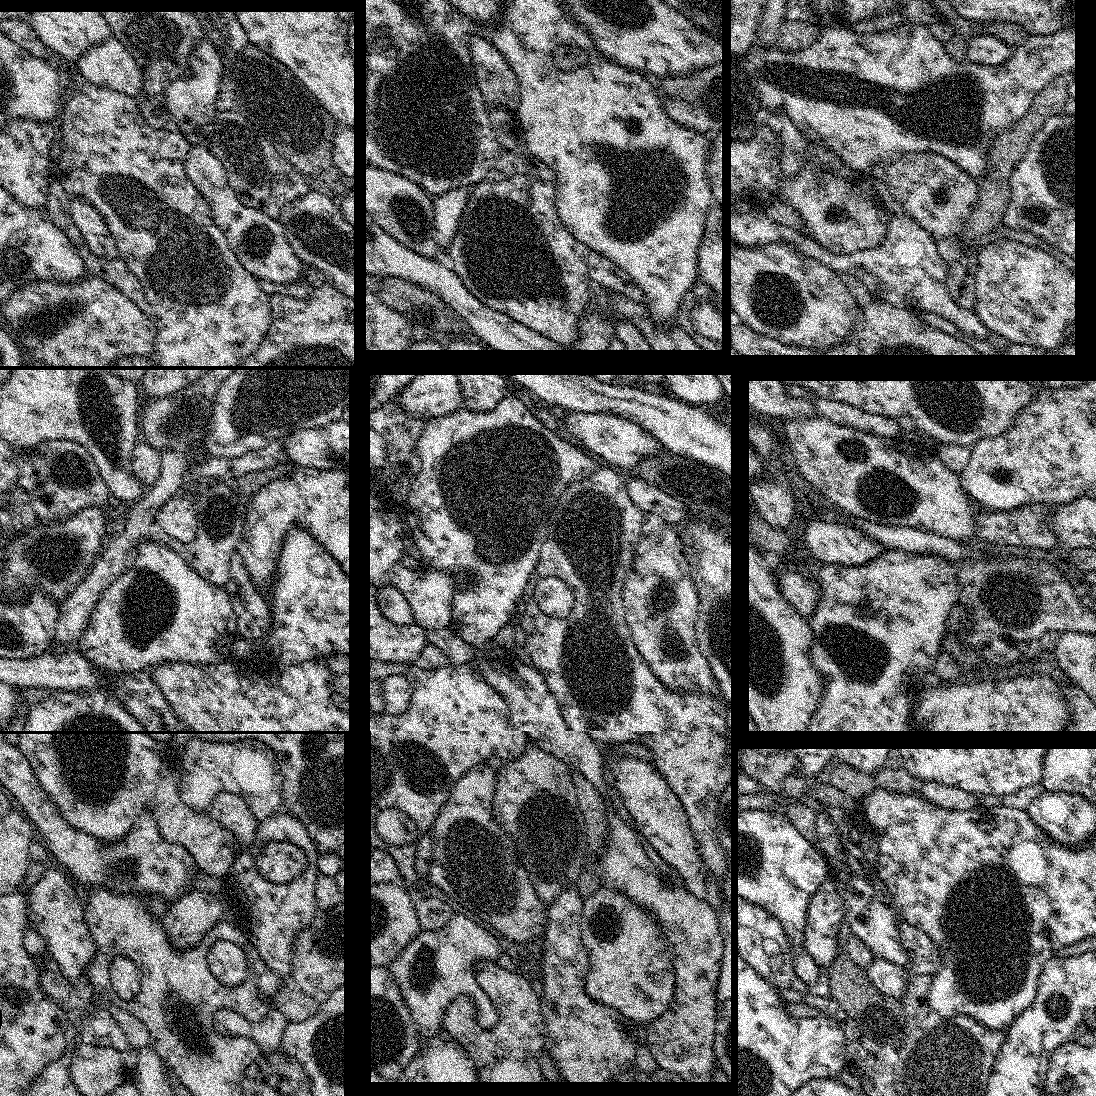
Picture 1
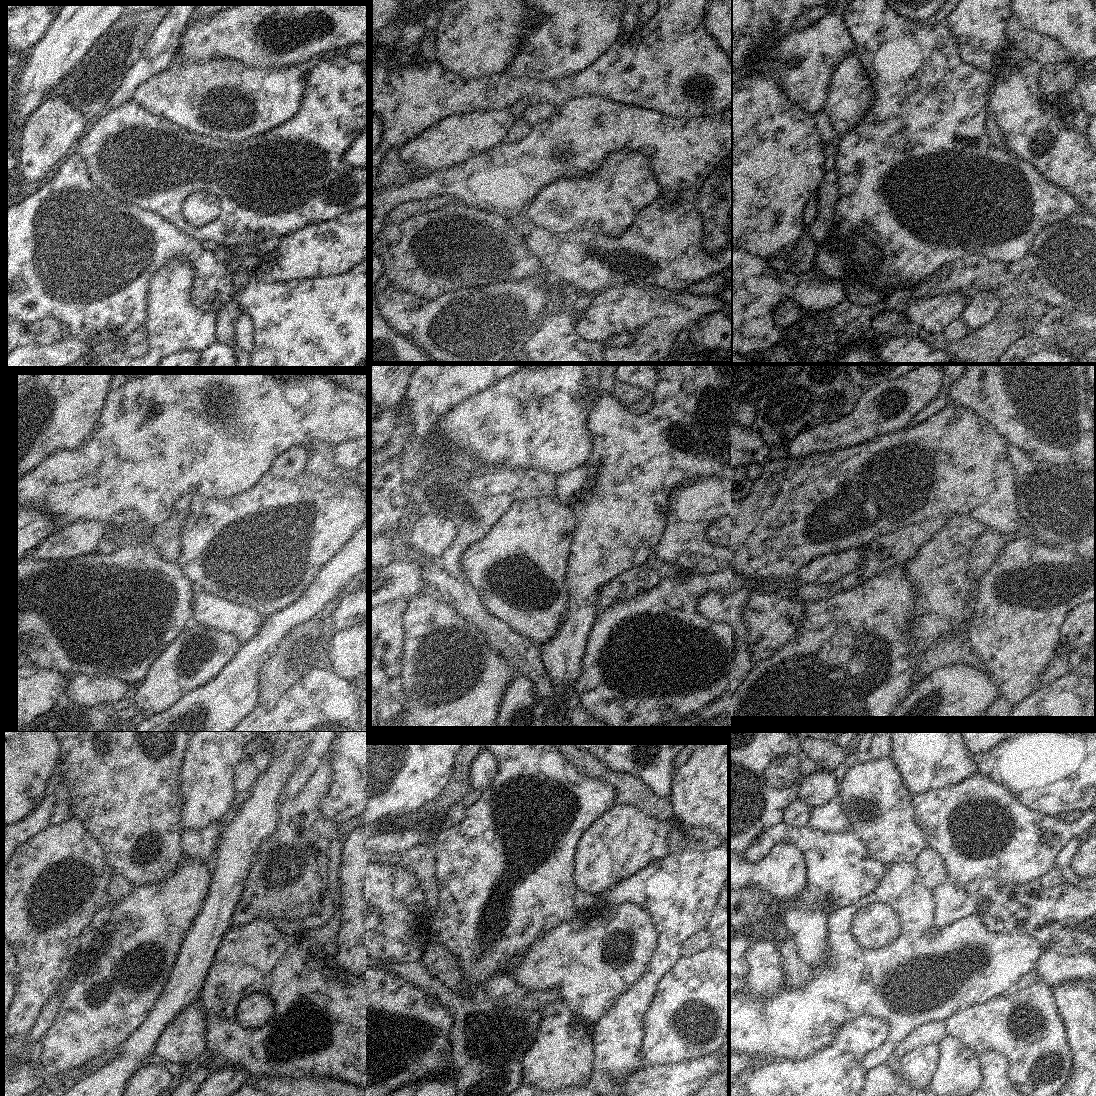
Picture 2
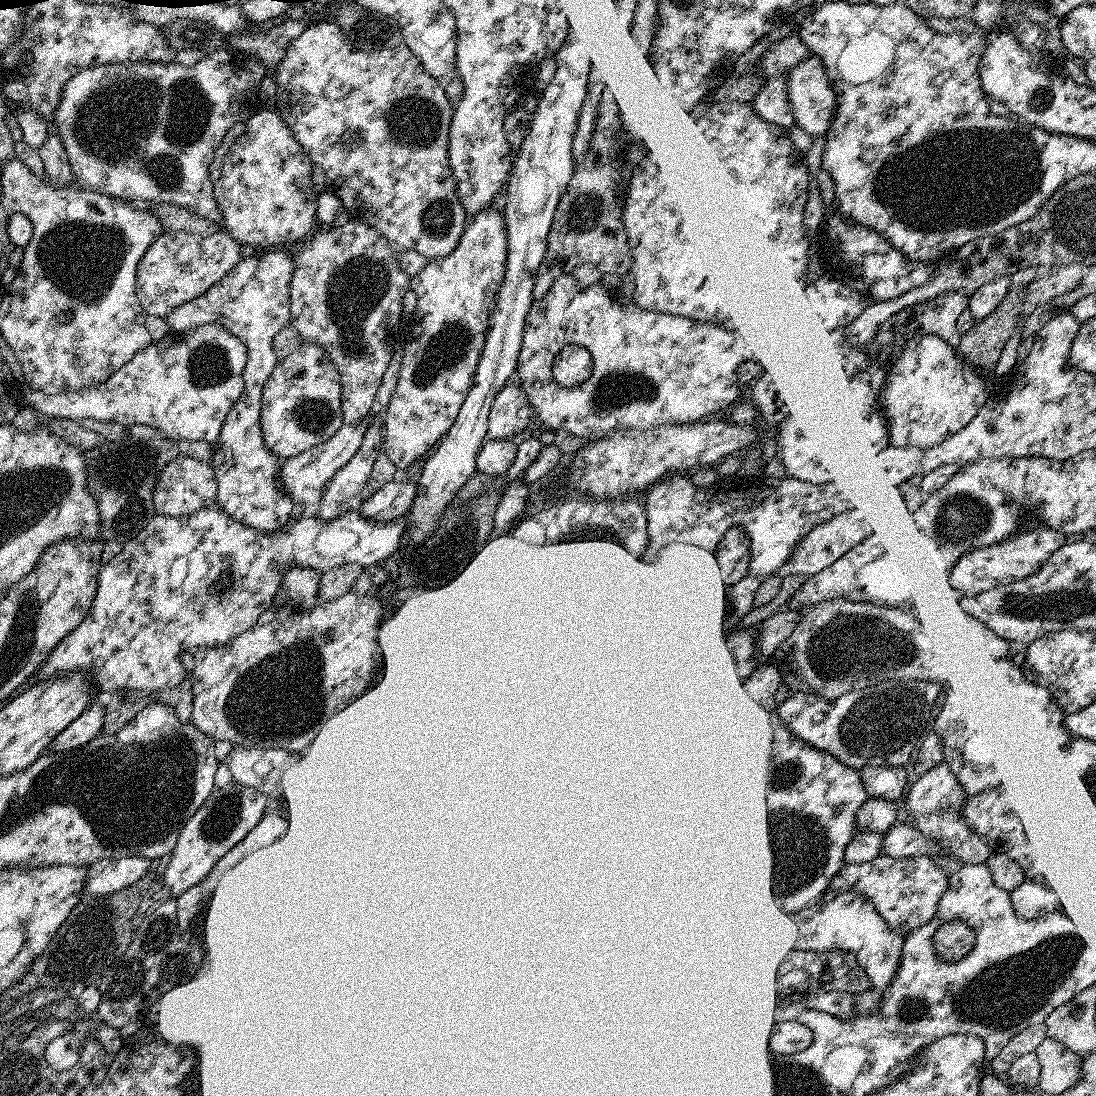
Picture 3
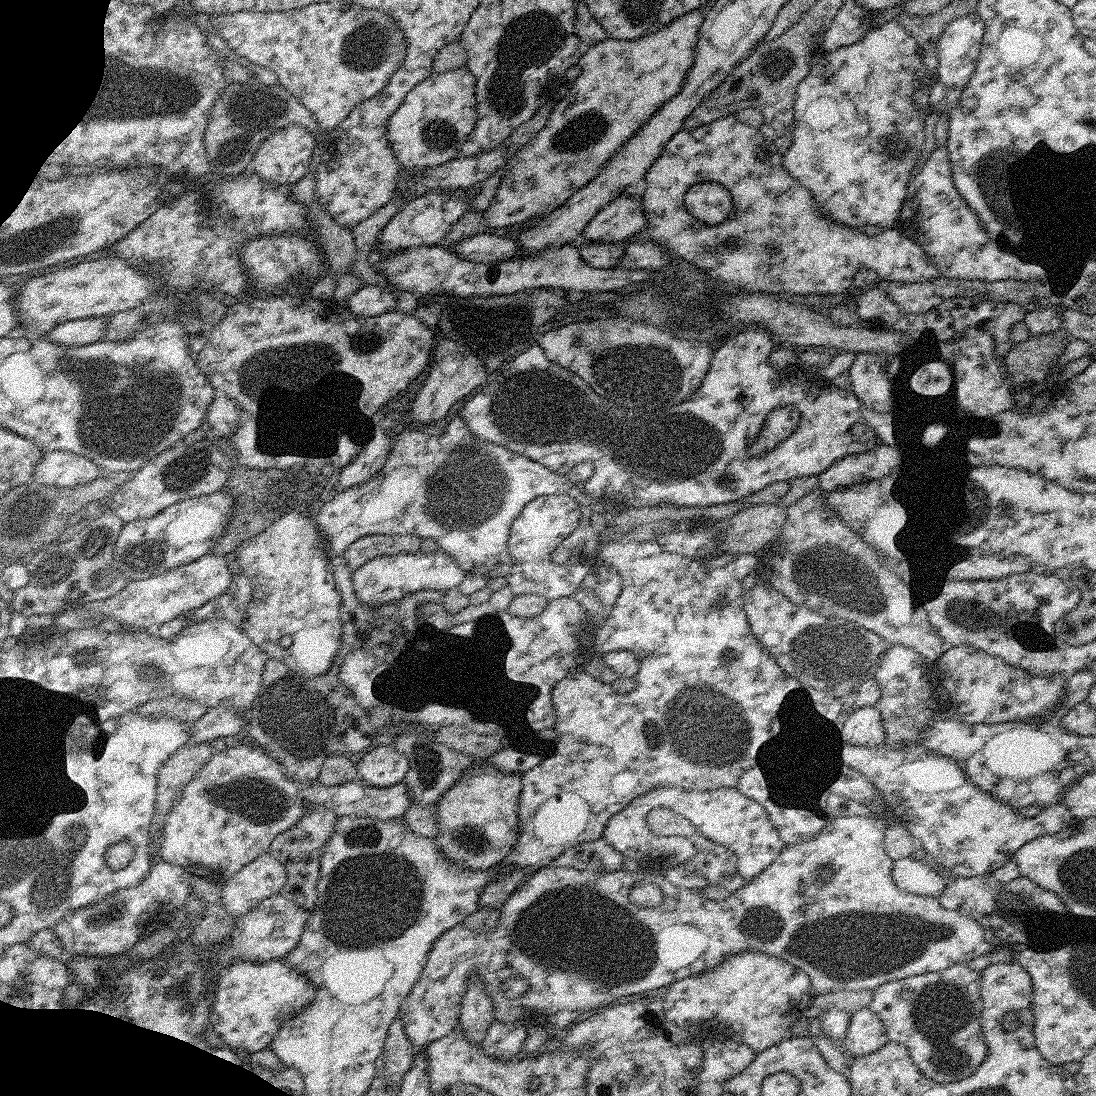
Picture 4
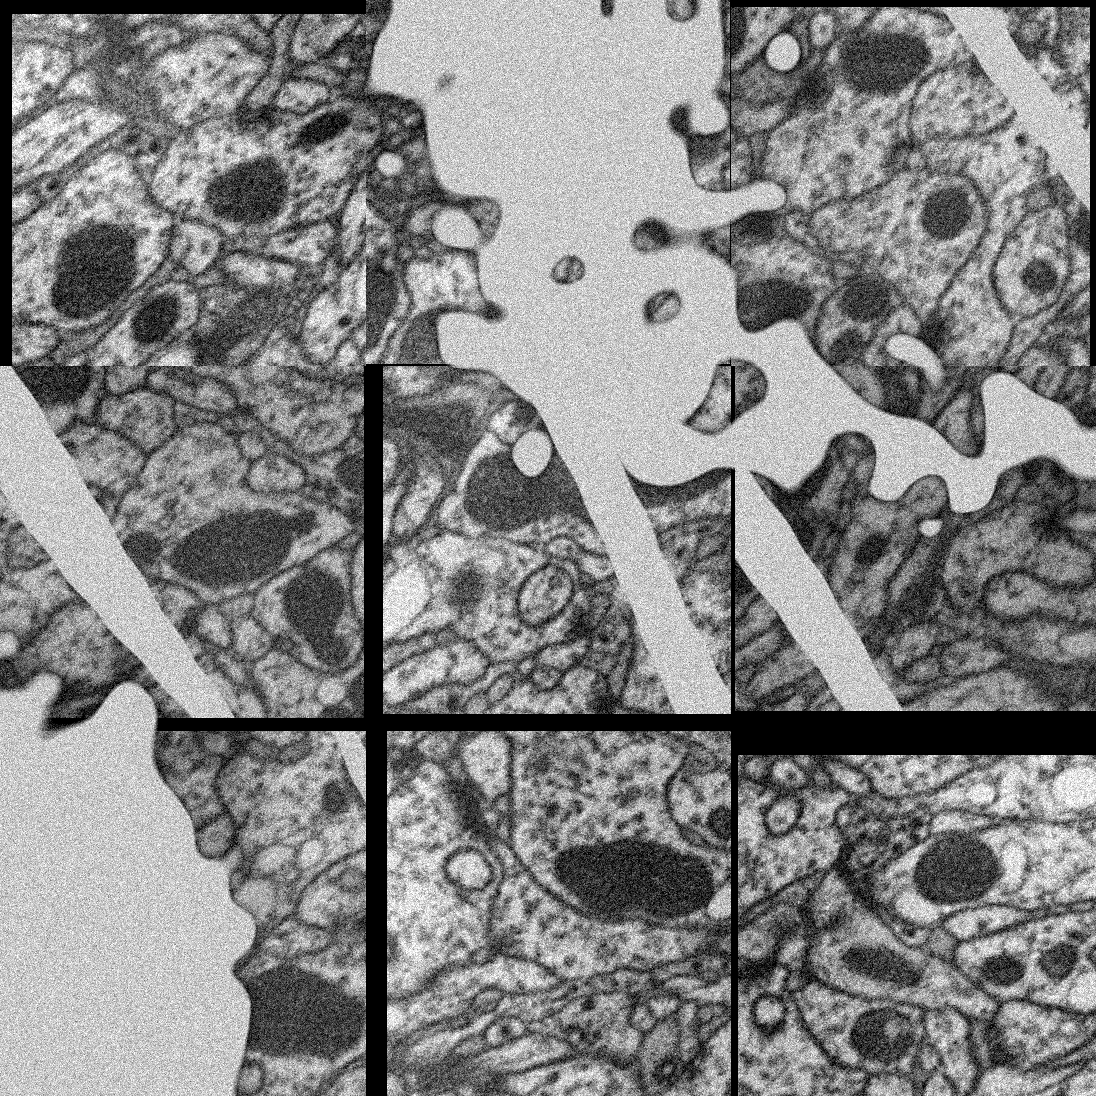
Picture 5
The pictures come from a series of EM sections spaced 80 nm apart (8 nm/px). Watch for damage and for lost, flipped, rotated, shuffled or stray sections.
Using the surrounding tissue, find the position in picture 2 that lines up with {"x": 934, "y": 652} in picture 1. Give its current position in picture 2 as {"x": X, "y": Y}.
{"x": 310, "y": 947}

